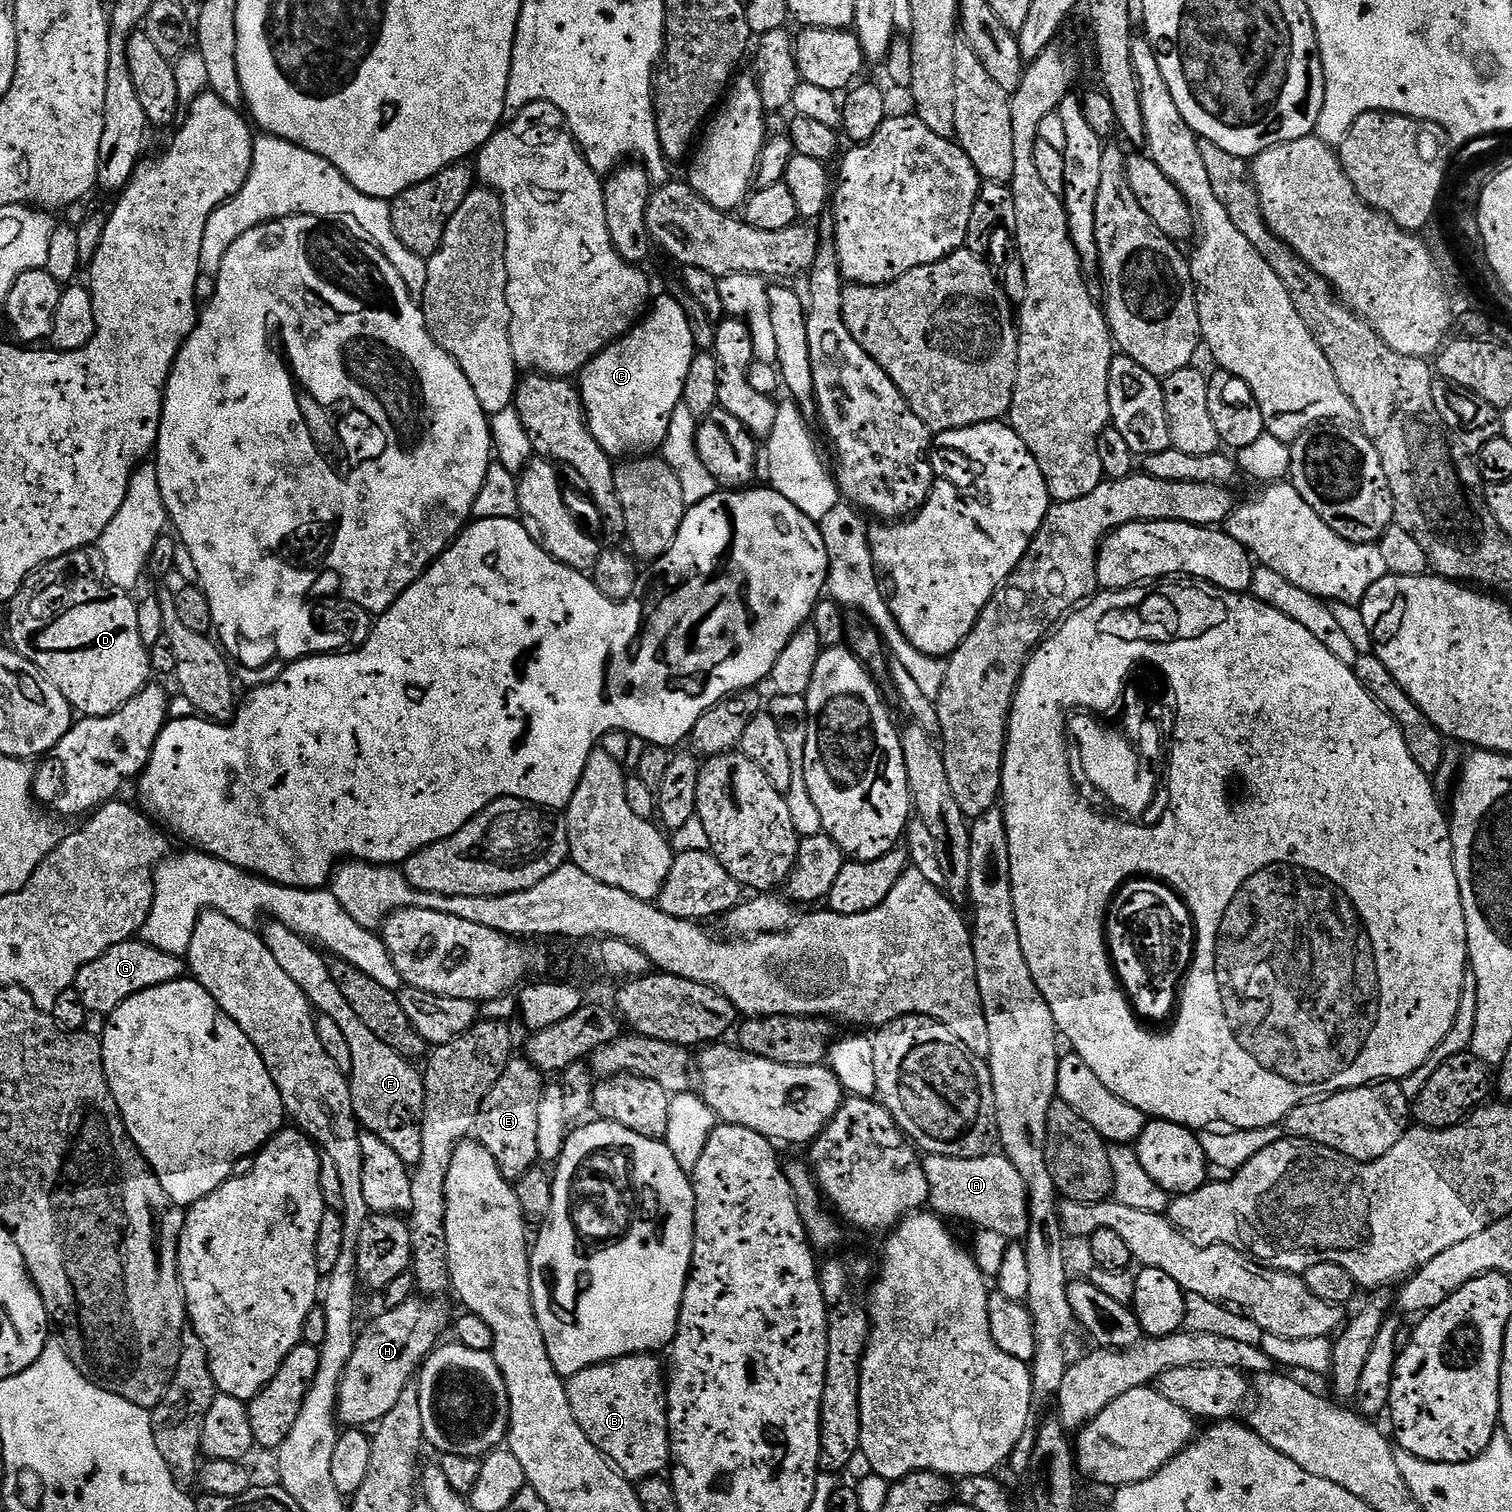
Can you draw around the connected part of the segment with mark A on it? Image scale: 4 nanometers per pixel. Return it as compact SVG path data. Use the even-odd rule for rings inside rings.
M931 1154L923 1157L924 1173L926 1174L926 1182L928 1183L928 1204L933 1213L939 1214L941 1217L949 1218L953 1216L956 1220L969 1220L972 1224L977 1224L977 1229L993 1231L1002 1234L1009 1242L1020 1242L1028 1235L1028 1191L1022 1182L1022 1176L1018 1174L1018 1170L1014 1170L1014 1166L1002 1154L989 1154L987 1156L979 1156L978 1158L950 1158L949 1156L934 1156Z

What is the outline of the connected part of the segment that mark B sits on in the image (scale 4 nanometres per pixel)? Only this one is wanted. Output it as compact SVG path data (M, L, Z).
M652 1354L623 1356L617 1360L608 1360L605 1364L590 1366L578 1374L567 1377L566 1380L568 1397L570 1398L570 1410L574 1410L574 1418L578 1422L578 1426L582 1426L586 1438L590 1438L590 1442L594 1442L596 1449L608 1459L609 1464L629 1482L639 1482L651 1476L661 1475L669 1467L672 1459L672 1443L668 1437L668 1386L666 1383L666 1368L665 1365L663 1368L656 1359L657 1357Z

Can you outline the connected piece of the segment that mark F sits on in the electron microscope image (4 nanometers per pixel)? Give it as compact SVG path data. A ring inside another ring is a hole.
M268 922L262 928L264 944L274 954L274 959L290 979L306 994L312 1003L313 1009L319 1015L334 1018L334 1023L342 1030L346 1042L350 1046L352 1071L347 1073L350 1086L352 1109L363 1131L372 1132L402 1162L409 1166L420 1163L422 1158L422 1121L424 1118L424 1078L415 1068L415 1063L409 1062L405 1057L399 1056L382 1038L377 1038L372 1031L362 1023L362 1018L354 1014L354 1006L338 990L338 982L328 969L328 960L322 955L317 945L299 936L285 924Z

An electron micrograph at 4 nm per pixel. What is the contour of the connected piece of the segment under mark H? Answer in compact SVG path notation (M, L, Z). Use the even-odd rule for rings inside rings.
M413 1298L402 1302L402 1306L381 1311L377 1320L365 1328L363 1325L340 1383L336 1415L341 1425L375 1426L394 1410L402 1390L413 1383L412 1375L436 1351L442 1340L440 1335L447 1328L449 1331L448 1312L440 1303L436 1298Z

